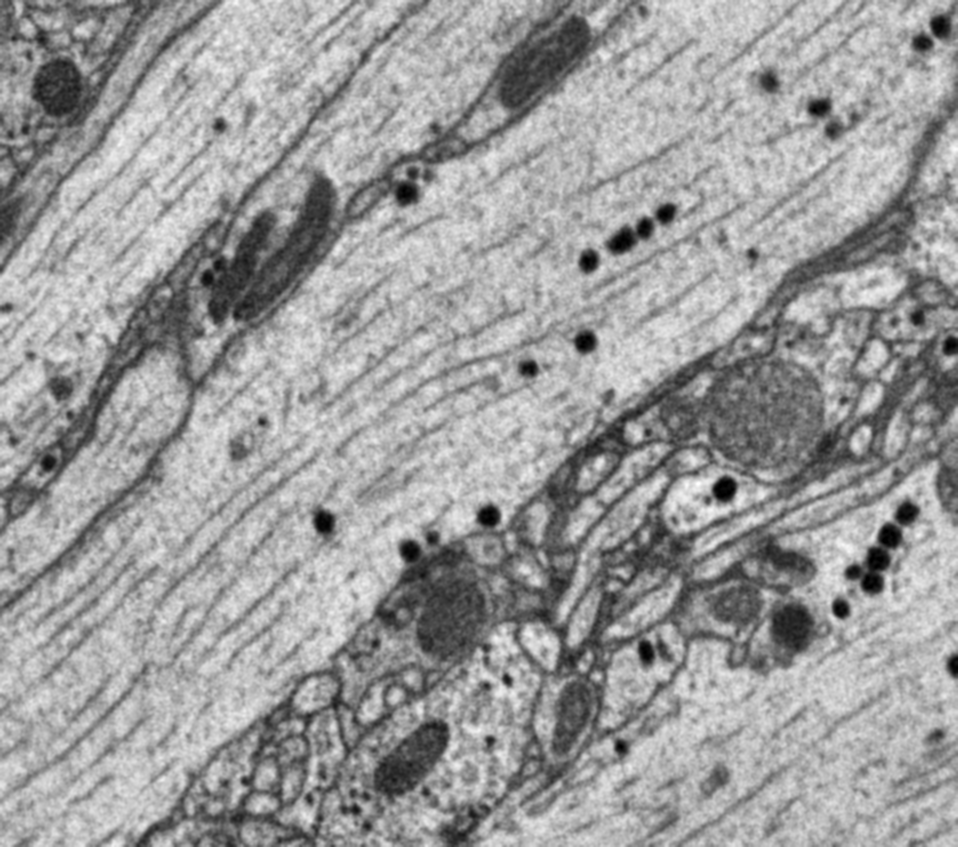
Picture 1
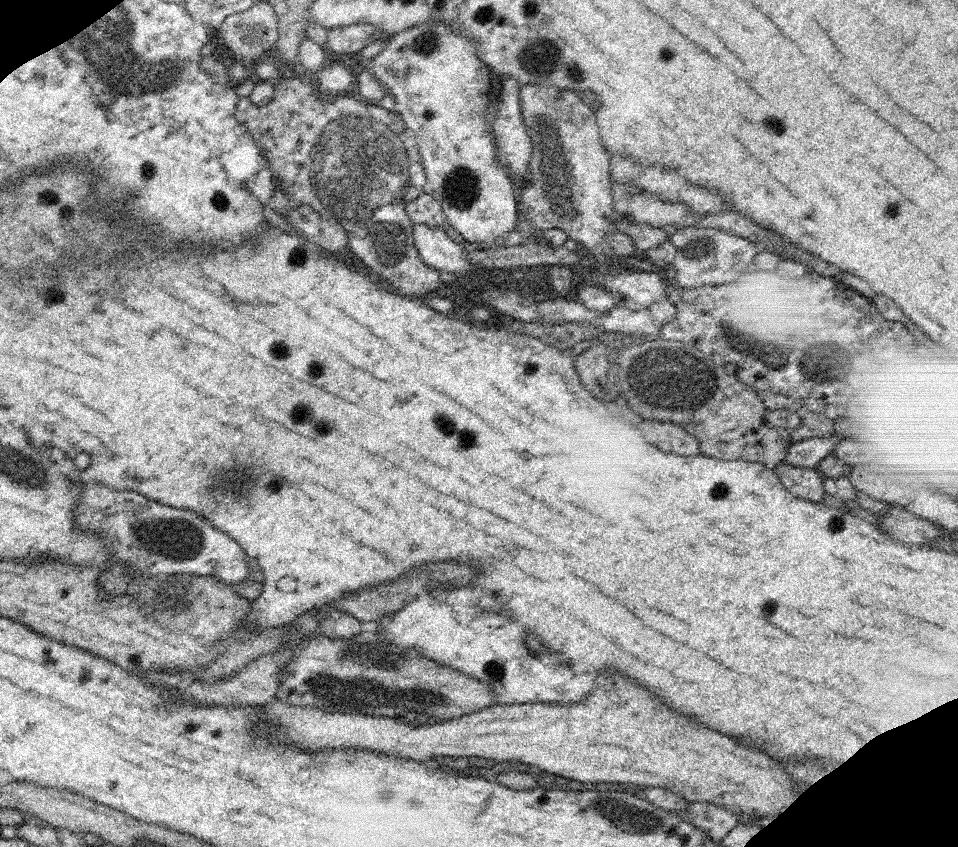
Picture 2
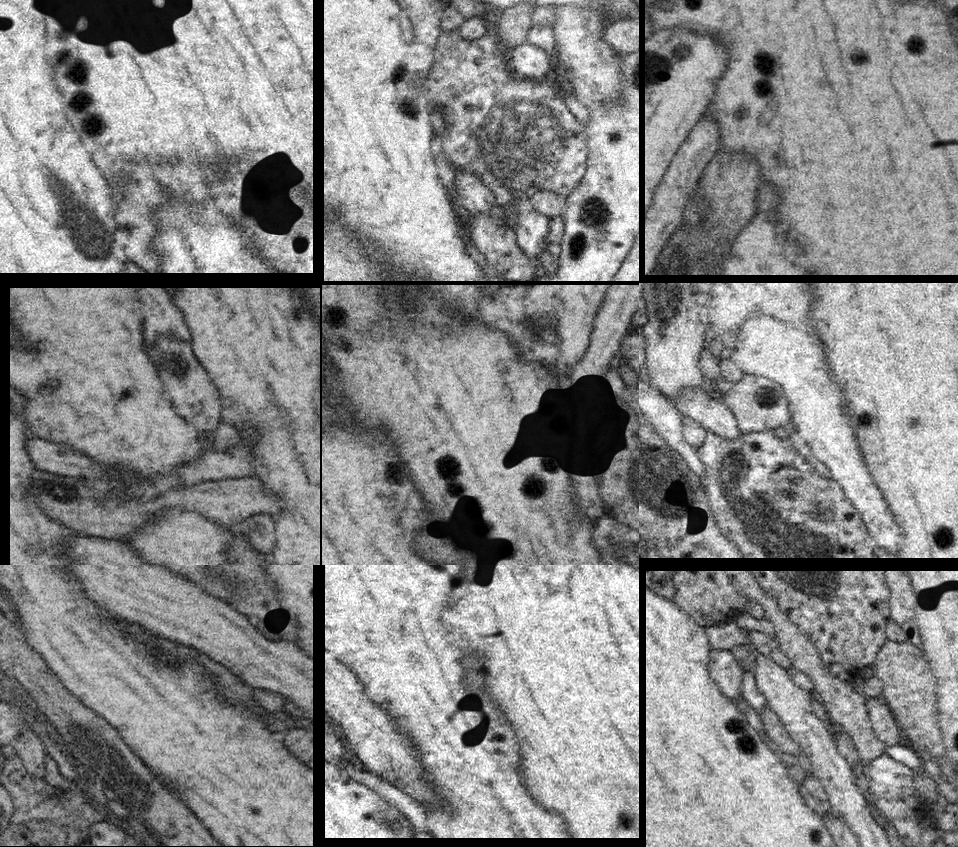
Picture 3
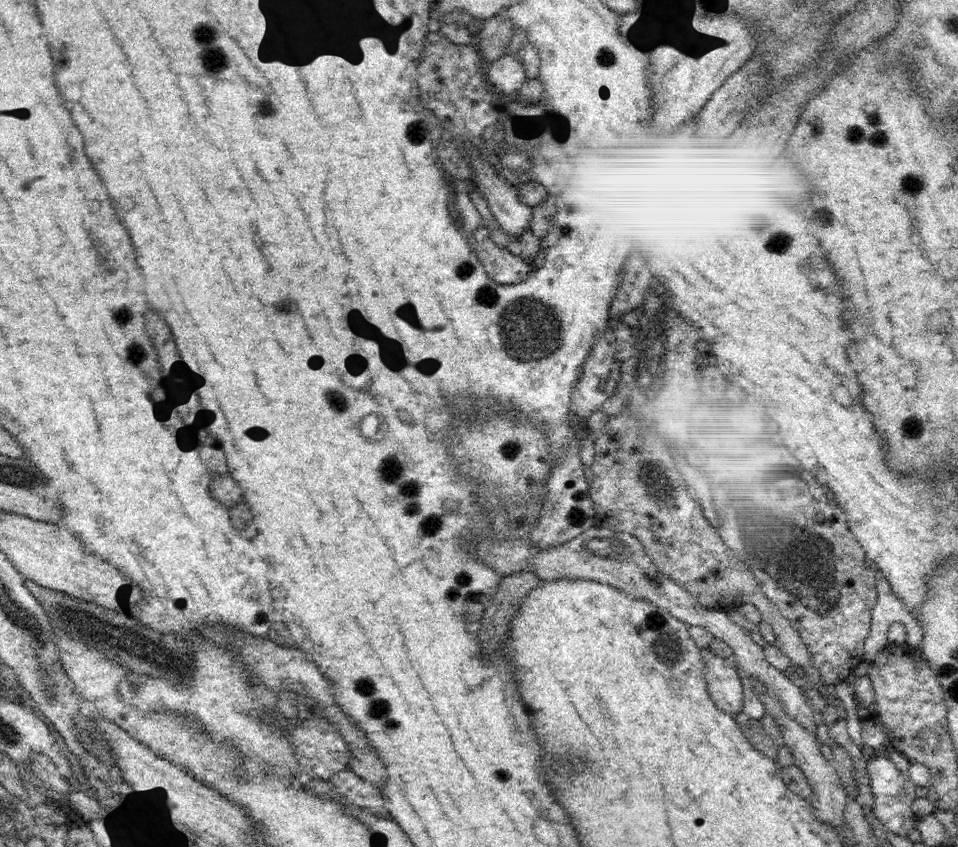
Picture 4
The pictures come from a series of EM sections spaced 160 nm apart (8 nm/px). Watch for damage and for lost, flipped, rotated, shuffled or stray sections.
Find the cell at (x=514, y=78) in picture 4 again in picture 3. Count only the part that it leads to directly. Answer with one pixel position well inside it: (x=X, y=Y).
(x=528, y=60)

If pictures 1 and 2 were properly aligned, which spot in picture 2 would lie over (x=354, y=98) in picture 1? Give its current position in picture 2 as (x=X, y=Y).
(x=240, y=675)

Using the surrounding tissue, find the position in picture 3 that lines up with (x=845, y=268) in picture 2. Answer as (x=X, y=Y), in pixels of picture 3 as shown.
(x=870, y=489)

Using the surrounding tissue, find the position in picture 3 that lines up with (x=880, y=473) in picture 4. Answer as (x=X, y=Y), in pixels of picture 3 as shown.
(x=880, y=466)

